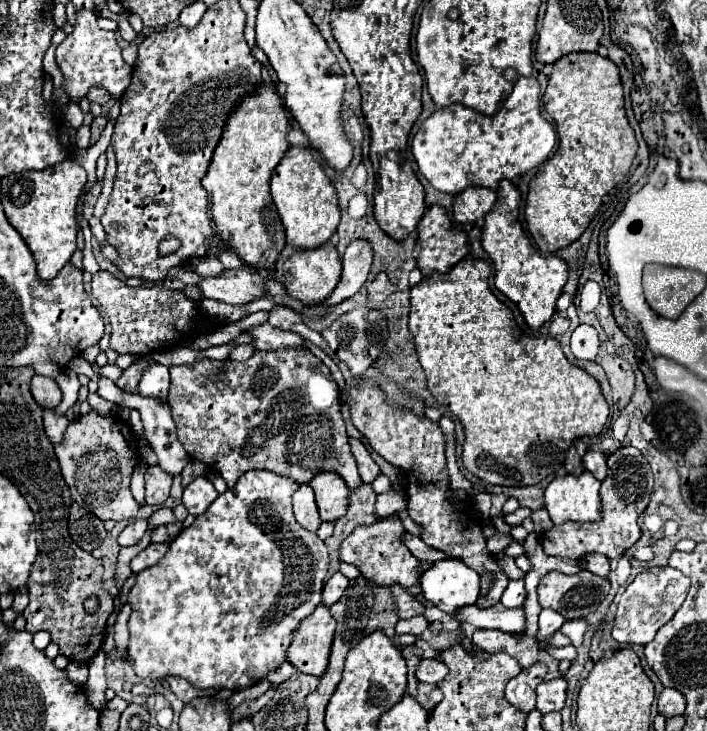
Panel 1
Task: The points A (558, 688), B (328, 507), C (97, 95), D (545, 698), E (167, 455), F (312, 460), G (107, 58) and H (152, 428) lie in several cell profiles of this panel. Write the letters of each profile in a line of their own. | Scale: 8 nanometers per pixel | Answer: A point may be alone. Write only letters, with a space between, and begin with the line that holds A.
A D
B
C
E H
F
G

